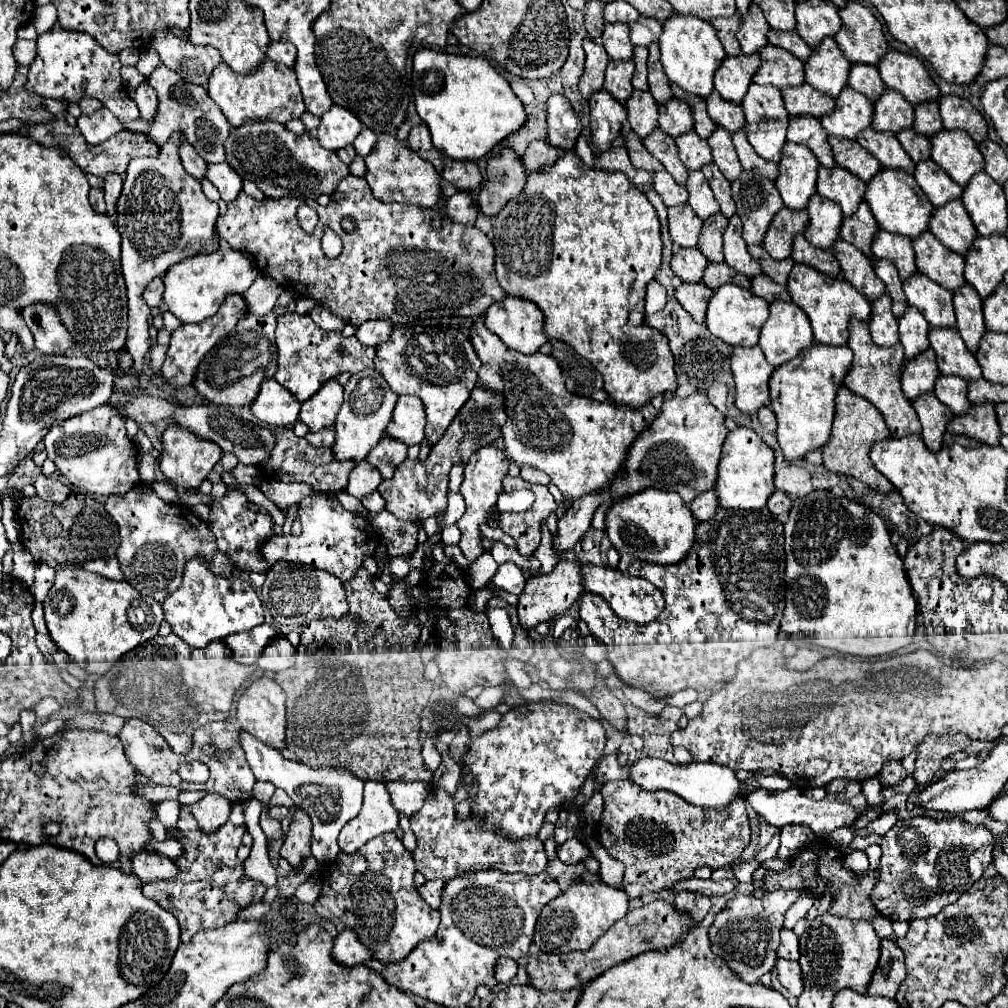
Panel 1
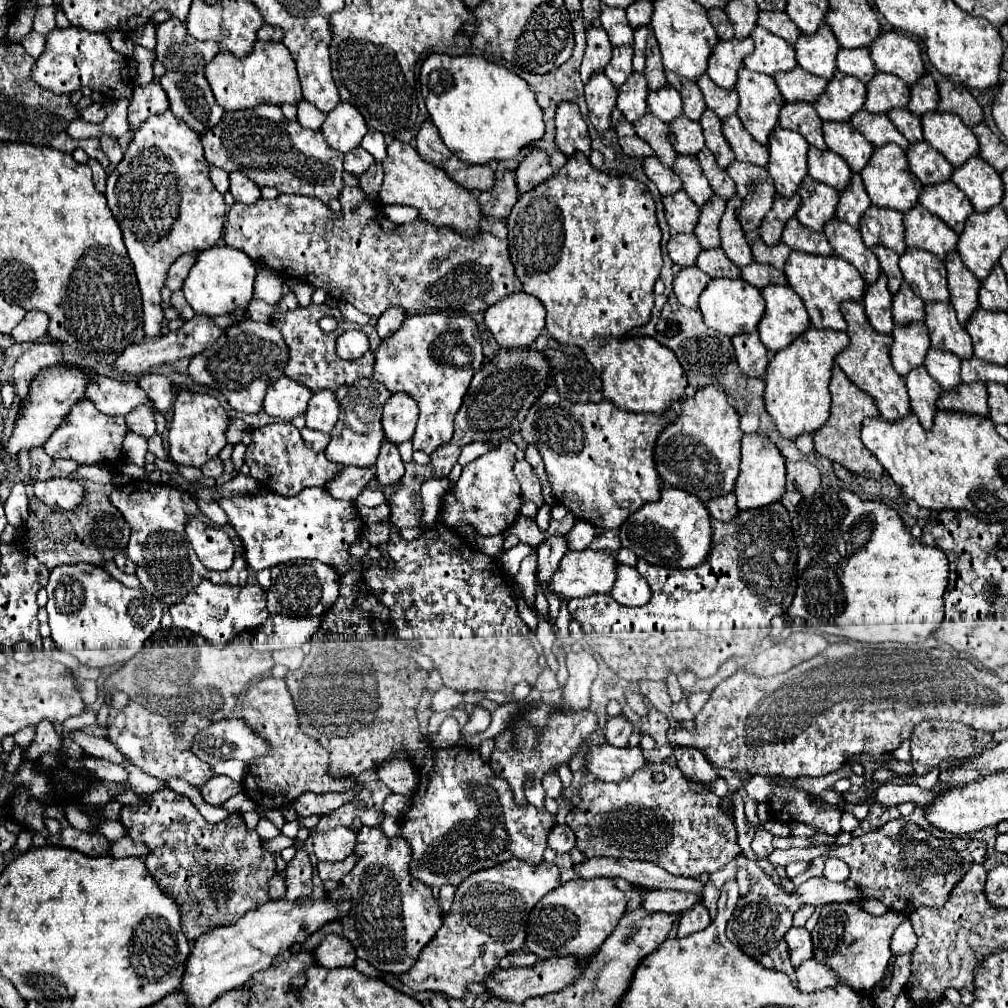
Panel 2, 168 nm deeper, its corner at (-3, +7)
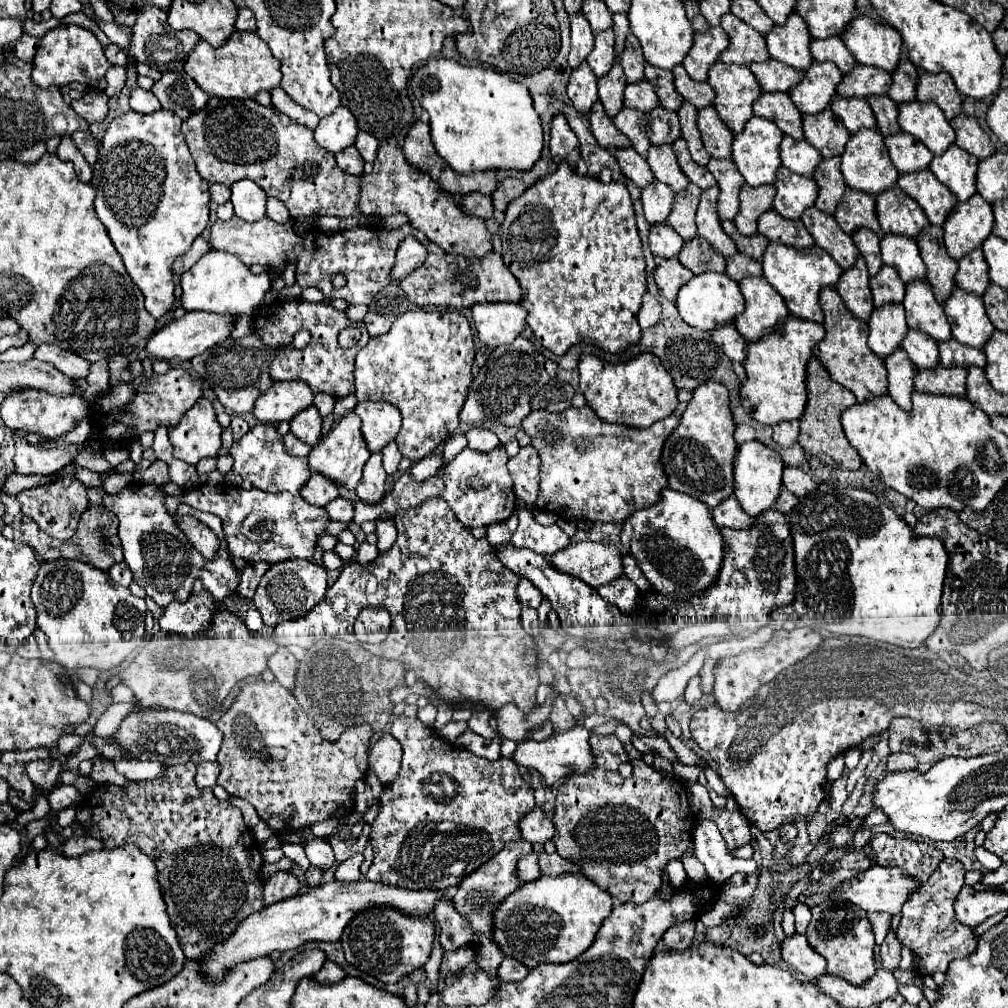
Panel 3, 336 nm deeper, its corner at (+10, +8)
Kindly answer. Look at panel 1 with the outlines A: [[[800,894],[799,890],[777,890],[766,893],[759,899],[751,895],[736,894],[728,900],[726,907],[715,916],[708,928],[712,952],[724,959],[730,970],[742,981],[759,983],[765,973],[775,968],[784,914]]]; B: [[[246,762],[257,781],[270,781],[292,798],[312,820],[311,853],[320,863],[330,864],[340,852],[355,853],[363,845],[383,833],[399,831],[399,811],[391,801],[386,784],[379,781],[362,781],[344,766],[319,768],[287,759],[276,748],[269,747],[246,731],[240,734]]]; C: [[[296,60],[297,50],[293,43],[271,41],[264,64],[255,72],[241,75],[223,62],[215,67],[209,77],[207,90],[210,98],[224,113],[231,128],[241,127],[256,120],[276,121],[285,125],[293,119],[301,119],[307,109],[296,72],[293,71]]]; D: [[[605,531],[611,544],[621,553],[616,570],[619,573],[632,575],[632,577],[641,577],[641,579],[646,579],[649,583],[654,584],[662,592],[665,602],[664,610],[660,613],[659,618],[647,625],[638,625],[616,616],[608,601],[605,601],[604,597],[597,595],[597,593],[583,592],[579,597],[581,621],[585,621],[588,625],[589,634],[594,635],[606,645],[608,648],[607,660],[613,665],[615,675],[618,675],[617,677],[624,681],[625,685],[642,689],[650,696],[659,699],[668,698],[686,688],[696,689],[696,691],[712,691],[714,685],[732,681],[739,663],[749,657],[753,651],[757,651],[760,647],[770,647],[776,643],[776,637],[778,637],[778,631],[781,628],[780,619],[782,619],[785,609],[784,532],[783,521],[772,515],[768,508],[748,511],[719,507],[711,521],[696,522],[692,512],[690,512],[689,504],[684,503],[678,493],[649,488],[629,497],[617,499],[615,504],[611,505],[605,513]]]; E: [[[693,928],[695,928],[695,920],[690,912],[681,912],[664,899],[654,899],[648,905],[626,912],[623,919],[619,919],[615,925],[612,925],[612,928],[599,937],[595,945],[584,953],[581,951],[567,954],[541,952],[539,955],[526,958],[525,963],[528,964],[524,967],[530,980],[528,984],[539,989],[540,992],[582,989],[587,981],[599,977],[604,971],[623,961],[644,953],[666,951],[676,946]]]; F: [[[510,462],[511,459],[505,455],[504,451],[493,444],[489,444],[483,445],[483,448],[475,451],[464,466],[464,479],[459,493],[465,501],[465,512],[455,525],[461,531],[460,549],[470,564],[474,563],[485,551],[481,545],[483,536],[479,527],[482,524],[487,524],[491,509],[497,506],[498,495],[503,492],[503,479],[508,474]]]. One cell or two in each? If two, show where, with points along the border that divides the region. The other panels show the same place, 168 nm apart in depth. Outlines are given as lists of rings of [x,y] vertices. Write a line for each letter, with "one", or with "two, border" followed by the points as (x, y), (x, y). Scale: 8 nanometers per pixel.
A: one
B: two, border (365, 782), (360, 809), (338, 833), (337, 845), (341, 851)
C: two, border (266, 58), (270, 58), (292, 69)
D: two, border (697, 522), (691, 547), (677, 563), (652, 563), (625, 553), (621, 554)
E: one
F: one

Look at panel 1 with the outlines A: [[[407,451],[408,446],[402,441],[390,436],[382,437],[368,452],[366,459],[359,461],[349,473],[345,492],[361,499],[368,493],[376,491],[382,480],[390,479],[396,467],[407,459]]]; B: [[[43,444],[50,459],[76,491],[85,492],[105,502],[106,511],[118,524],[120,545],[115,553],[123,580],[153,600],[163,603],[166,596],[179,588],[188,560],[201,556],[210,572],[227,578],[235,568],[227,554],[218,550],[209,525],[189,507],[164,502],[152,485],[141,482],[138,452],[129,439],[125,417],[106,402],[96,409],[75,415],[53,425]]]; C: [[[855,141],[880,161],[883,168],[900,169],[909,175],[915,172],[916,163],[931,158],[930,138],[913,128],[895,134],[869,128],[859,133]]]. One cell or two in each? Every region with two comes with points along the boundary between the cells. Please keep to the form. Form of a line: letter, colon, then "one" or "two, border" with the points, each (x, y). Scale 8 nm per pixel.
A: two, border (364, 460), (371, 463), (379, 471), (383, 479)
B: two, border (141, 482), (124, 494), (111, 494), (103, 499)
C: two, border (895, 134), (895, 138), (903, 150), (915, 163)

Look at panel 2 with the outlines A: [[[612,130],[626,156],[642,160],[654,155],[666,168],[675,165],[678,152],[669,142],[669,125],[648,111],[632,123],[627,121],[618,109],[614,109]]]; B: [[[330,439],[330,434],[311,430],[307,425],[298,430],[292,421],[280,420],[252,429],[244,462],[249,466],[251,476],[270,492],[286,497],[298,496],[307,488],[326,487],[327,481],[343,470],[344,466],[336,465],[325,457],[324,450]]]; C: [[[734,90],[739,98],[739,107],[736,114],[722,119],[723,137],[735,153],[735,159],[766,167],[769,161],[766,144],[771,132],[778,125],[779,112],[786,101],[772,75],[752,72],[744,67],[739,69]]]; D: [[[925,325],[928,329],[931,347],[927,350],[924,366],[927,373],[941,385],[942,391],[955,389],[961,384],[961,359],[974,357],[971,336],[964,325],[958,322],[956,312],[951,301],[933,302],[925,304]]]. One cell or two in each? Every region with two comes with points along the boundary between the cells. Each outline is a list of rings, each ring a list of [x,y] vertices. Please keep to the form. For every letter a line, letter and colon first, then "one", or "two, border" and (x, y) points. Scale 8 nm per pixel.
A: two, border (634, 123), (634, 131), (650, 147), (654, 154)
B: two, border (300, 430), (300, 437), (308, 447), (314, 451), (323, 452)
C: two, border (736, 114), (746, 131), (756, 141), (765, 145)
D: two, border (931, 346), (946, 349), (960, 359)

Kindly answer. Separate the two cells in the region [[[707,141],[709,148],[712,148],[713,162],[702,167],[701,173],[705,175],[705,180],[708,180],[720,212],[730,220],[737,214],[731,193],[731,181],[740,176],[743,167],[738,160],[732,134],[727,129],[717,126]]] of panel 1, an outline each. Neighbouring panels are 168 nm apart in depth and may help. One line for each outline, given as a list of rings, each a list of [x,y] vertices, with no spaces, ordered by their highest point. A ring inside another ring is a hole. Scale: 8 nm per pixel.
[[[717,126],[707,141],[709,148],[712,148],[714,164],[728,181],[735,181],[742,173],[743,167],[738,160],[732,134],[724,127]]]
[[[714,162],[702,167],[701,173],[705,175],[705,180],[708,180],[713,197],[720,206],[720,212],[730,220],[733,215],[737,214],[737,208],[731,193],[731,182],[724,177],[724,174],[720,172]]]

